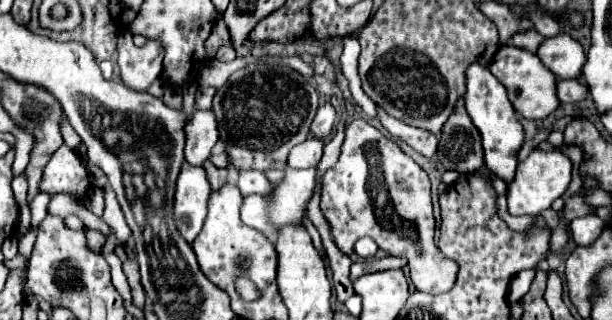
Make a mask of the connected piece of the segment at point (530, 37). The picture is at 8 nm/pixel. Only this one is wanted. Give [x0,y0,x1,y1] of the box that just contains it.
[510,31,544,53]

